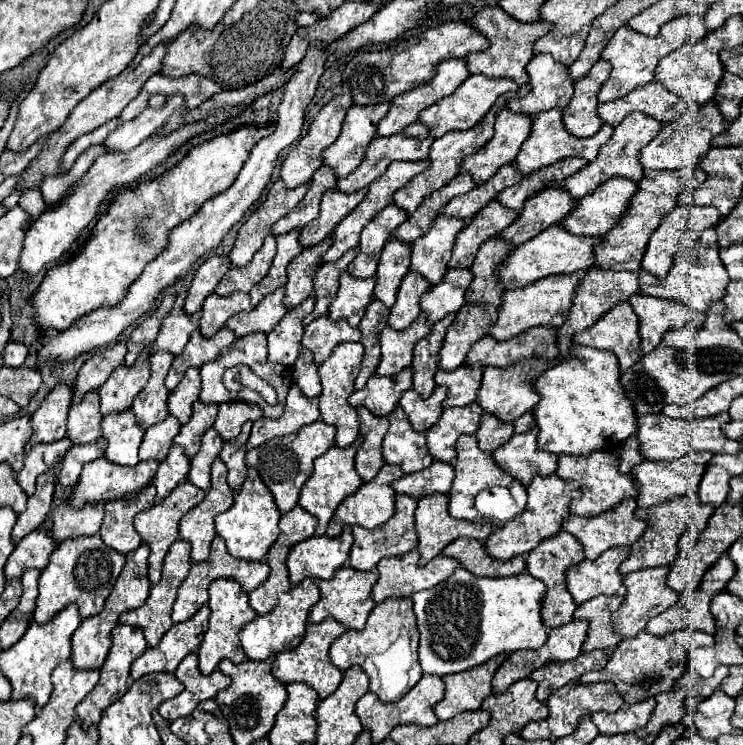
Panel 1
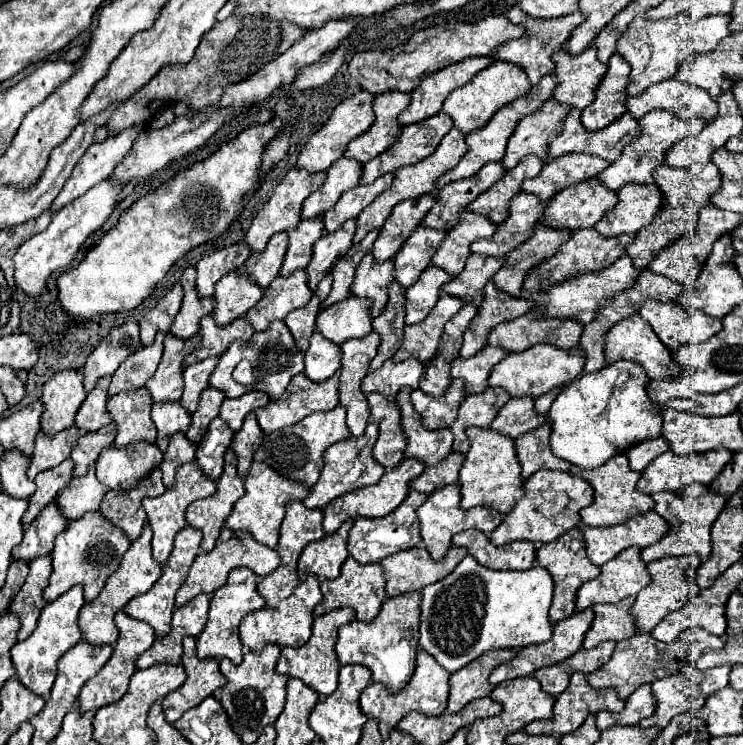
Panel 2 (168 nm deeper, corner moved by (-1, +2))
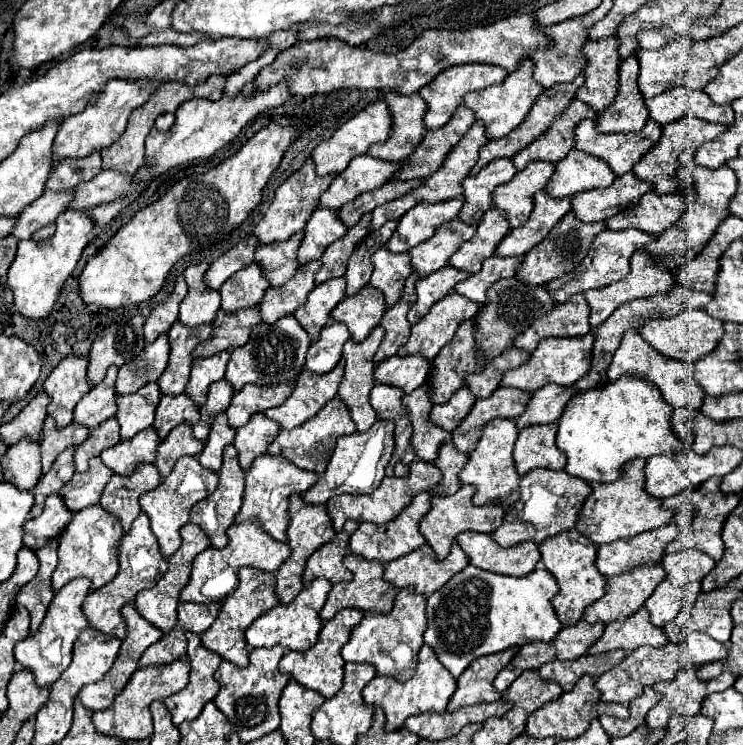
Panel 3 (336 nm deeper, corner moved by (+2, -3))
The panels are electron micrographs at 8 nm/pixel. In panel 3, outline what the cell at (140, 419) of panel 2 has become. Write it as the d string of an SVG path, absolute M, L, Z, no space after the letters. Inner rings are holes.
M147 383L135 393L117 395L117 421L121 425L121 439L127 441L135 437L139 431L153 425L155 409L159 405L161 391L159 383Z

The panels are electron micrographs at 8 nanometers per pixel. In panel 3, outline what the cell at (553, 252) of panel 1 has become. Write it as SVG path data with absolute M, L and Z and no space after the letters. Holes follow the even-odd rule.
M605 229L595 237L593 247L589 249L589 255L583 259L583 263L575 271L547 283L547 289L553 295L555 303L565 303L567 299L571 299L577 293L585 293L589 289L601 289L601 287L607 287L615 281L621 281L631 269L631 265L629 265L631 255L635 251L643 249L651 241L655 241L655 235L647 235L647 233L637 231L637 229L623 229L623 231Z

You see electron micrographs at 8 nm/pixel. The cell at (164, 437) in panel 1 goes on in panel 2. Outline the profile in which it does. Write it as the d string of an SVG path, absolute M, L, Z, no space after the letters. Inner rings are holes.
M166 402L166 404L154 404L152 406L152 420L156 424L158 436L156 446L164 452L168 446L168 440L178 434L186 432L190 426L190 414L178 404L178 402Z

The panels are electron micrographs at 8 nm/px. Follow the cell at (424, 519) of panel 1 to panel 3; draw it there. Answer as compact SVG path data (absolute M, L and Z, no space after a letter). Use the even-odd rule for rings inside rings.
M463 485L455 495L449 497L433 497L433 507L429 511L429 515L423 519L421 523L421 533L425 535L427 543L433 547L433 551L437 553L437 559L445 559L449 555L451 543L455 541L455 537L463 531L479 531L479 533L493 533L501 527L503 523L503 515L505 509L499 501L493 503L485 503L485 505L475 505L473 503L473 495L475 495L475 487L473 485Z

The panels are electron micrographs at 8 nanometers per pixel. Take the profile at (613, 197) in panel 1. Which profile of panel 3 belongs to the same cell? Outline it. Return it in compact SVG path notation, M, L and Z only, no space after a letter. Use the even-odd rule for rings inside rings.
M651 191L645 193L635 207L629 207L609 219L607 227L613 231L633 227L651 235L661 235L683 215L685 209L689 209L689 203L691 199L687 193L659 195Z

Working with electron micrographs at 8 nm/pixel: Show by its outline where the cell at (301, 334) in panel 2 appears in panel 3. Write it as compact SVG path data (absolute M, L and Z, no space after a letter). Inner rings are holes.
M337 277L337 279L329 279L321 285L317 285L311 293L305 305L301 305L293 315L295 319L301 323L301 327L305 327L305 331L311 335L311 341L315 343L319 339L321 329L325 327L333 307L345 297L345 279Z

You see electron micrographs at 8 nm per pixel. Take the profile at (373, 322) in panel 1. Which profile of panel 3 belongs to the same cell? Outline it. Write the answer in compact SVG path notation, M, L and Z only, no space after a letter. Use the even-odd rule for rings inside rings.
M411 273L409 279L405 281L405 289L403 289L401 299L383 313L381 325L385 327L385 337L383 337L383 341L375 353L375 359L373 359L375 365L381 363L383 359L395 355L397 349L407 343L409 331L411 331L411 325L407 321L407 311L417 299L417 291L415 291L417 281L419 281L419 275Z

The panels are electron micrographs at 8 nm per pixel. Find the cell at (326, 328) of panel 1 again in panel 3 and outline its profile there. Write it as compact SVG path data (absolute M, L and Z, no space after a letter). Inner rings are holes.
M367 285L359 293L345 297L331 311L331 315L333 319L349 327L353 341L361 343L373 331L373 327L379 325L383 311L385 311L385 297L381 295L381 291Z

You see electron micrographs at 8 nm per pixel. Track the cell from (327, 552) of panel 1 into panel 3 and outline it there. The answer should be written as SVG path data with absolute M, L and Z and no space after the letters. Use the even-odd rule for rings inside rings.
M347 521L343 531L337 533L333 541L325 543L309 557L309 563L305 565L305 573L303 573L305 587L309 587L311 581L317 577L325 577L331 583L353 579L353 573L343 565L343 557L349 553L349 537L357 527L359 527L357 521Z

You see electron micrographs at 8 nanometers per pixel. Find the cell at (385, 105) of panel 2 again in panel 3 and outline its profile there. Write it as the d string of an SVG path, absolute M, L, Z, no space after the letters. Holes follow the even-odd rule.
M389 91L385 95L385 101L393 115L393 131L389 143L371 147L369 155L389 161L403 161L415 151L415 147L423 141L425 133L429 131L423 123L427 103L419 93L397 95L395 91Z

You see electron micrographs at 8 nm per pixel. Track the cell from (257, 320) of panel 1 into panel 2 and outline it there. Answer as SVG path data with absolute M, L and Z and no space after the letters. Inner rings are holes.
M298 270L292 276L278 276L264 290L262 300L252 310L248 310L244 318L252 324L256 332L260 332L266 330L270 322L282 320L292 310L306 306L310 298L312 298L312 290L308 292L304 270Z

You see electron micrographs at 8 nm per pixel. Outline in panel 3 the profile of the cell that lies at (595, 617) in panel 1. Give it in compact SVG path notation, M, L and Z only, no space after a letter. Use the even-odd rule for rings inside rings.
M641 607L625 623L611 623L611 625L607 625L605 631L603 631L603 637L587 653L589 655L597 655L597 653L615 651L615 649L633 651L633 649L643 647L643 645L663 647L667 641L669 639L663 633L663 629L655 627L649 621L649 611L645 607Z

